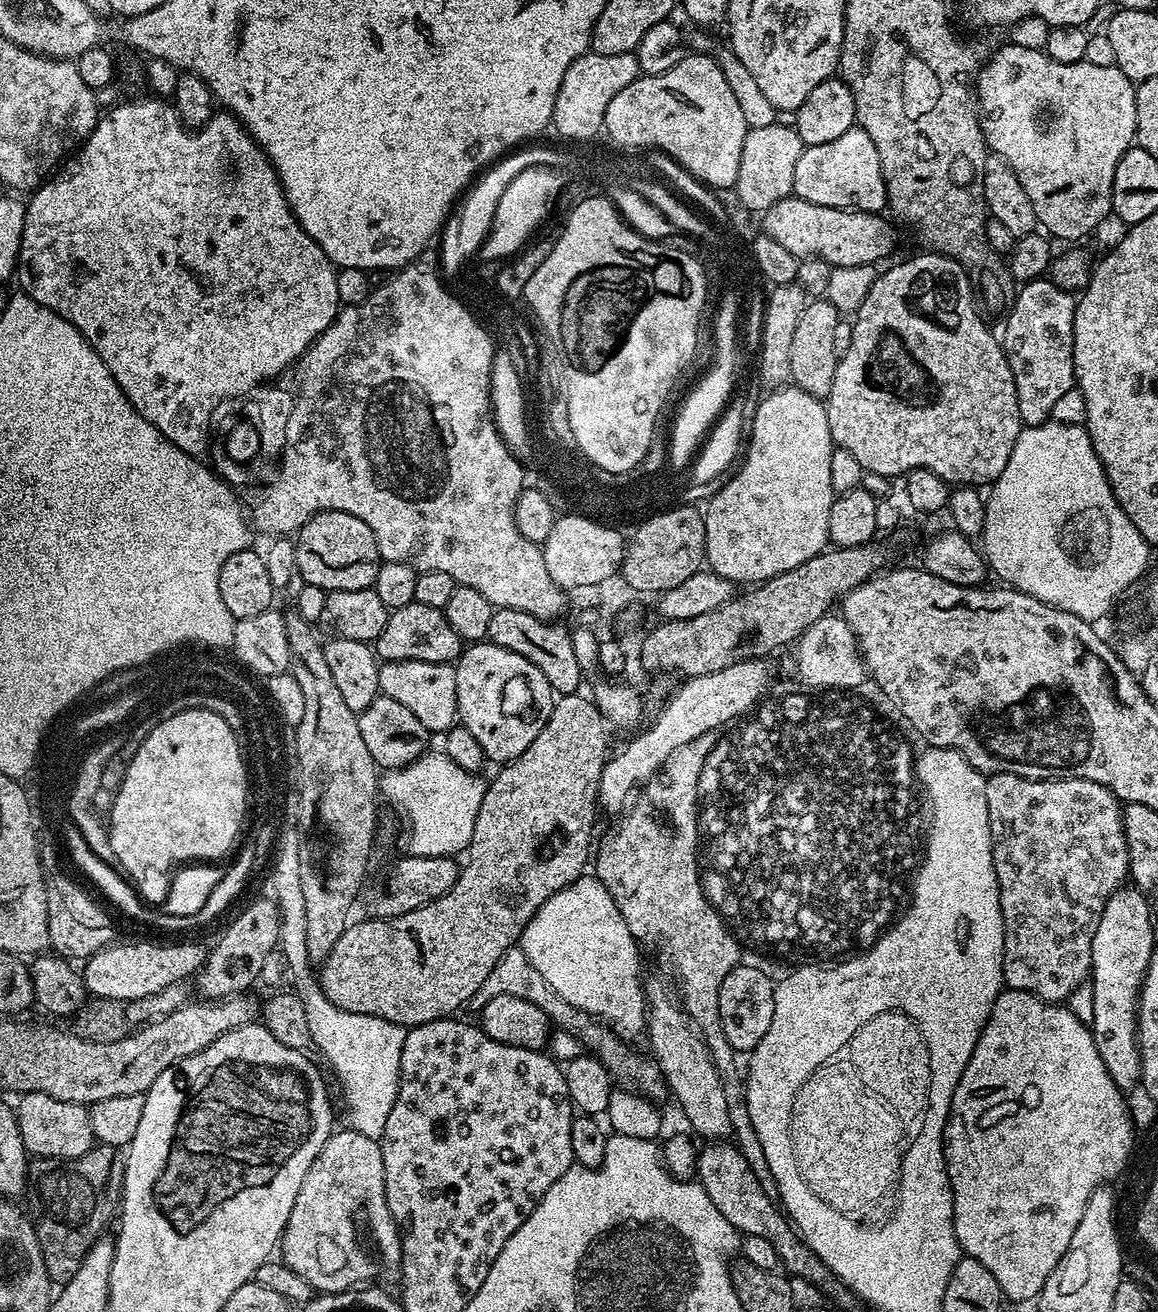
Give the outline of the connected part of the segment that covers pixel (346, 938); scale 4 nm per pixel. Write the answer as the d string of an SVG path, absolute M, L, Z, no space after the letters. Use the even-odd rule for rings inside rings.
M587 695L560 696L552 705L552 713L546 726L542 726L542 730L538 730L538 738L534 738L534 742L530 742L530 746L526 746L526 750L522 750L522 754L518 754L518 758L509 760L507 764L503 765L499 769L500 773L492 781L490 779L487 781L482 806L478 806L478 818L474 822L474 834L466 849L468 861L463 861L460 876L454 882L454 886L449 892L442 894L442 898L434 898L434 902L430 902L418 910L410 910L410 914L391 916L389 920L363 918L364 920L358 921L357 924L356 921L349 923L348 929L342 934L342 938L338 938L338 942L334 942L334 950L330 950L330 954L318 968L318 972L320 972L318 983L320 989L324 991L325 998L334 1002L334 1006L338 1006L342 1010L350 1010L354 1014L370 1014L378 1018L386 1018L390 1022L402 1025L405 1030L459 1013L456 1011L475 992L479 993L483 989L486 978L490 978L490 970L494 970L494 966L498 966L502 954L506 954L511 948L517 947L524 928L534 918L539 908L563 888L570 886L575 880L585 875L587 868L584 867L587 864L589 867L590 853L594 848L592 831L596 828L600 779L602 778L604 761L610 755L607 730L609 731L604 716Z

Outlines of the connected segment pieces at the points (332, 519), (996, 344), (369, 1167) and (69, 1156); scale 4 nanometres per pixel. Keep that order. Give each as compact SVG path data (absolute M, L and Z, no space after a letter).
M319 512L300 527L294 536L296 570L306 584L323 588L325 592L362 590L375 585L382 563L374 530L345 512Z
M924 250L921 253L921 256L912 256L909 260L886 269L885 272L881 271L870 286L865 301L854 313L854 319L851 321L853 337L850 348L844 356L837 359L834 386L830 386L830 394L826 398L832 442L835 447L850 450L850 454L858 458L865 473L871 475L873 472L876 476L900 478L913 472L915 468L925 468L934 470L938 478L948 481L952 486L988 486L1000 477L1002 470L1006 470L1006 462L1010 462L1014 442L1018 442L1018 434L1022 427L1018 414L1018 394L1014 386L1014 374L1008 365L1003 343L998 339L997 333L995 336L988 329L987 322L980 317L980 312L976 309L974 284L966 269L957 260L942 256L938 252Z
M333 1131L322 1150L318 1150L318 1158L310 1162L310 1170L306 1170L306 1178L302 1178L298 1198L294 1198L294 1210L290 1210L290 1218L278 1245L279 1255L284 1255L281 1256L282 1263L294 1270L294 1274L302 1274L302 1278L306 1278L312 1289L320 1294L347 1292L361 1282L388 1282L384 1280L400 1274L400 1230L386 1202L380 1142L366 1138L366 1134L343 1131Z
M26 1092L19 1097L20 1105L15 1105L18 1130L22 1134L24 1148L36 1158L49 1160L73 1160L86 1154L94 1147L94 1137L88 1108L74 1102L62 1102L50 1098L50 1094Z

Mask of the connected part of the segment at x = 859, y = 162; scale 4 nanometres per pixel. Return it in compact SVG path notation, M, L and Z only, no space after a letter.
M859 126L846 130L842 138L834 138L834 142L822 142L822 146L807 146L798 158L798 166L794 166L793 193L806 202L814 202L814 206L834 206L850 208L858 212L880 214L888 203L886 182L882 178L882 162L878 162L878 150L874 150L874 142L870 134Z

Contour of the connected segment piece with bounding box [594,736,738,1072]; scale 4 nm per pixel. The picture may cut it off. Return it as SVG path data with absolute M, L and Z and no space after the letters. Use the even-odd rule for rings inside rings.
M700 736L686 746L678 746L678 750L670 754L664 767L635 793L634 799L619 817L621 820L617 822L616 829L606 833L601 844L599 841L594 852L594 876L614 898L633 938L645 949L653 948L668 963L667 971L678 985L685 1012L691 1016L693 1024L712 1051L712 1060L720 1060L720 1068L728 1072L738 1053L730 1046L724 1033L724 1023L720 1017L720 991L725 972L736 960L736 946L728 939L716 916L713 916L712 908L704 904L704 896L700 896L700 884L696 884L696 864L692 864L692 836L696 836L692 819L700 803L702 766L712 746L713 741L708 736Z

